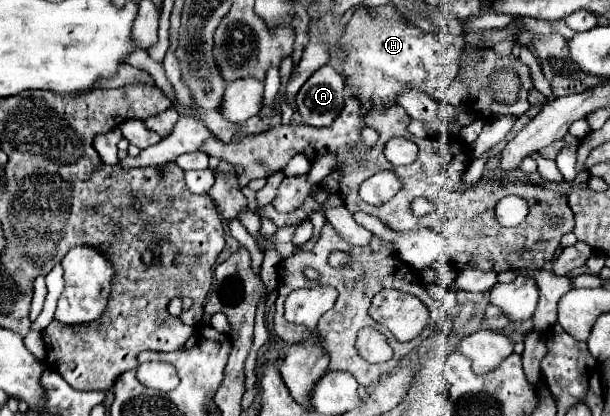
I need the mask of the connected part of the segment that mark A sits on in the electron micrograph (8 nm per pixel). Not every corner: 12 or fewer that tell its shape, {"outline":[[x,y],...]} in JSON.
{"outline":[[322,65],[298,91],[302,123],[330,125],[344,109],[344,75]]}

